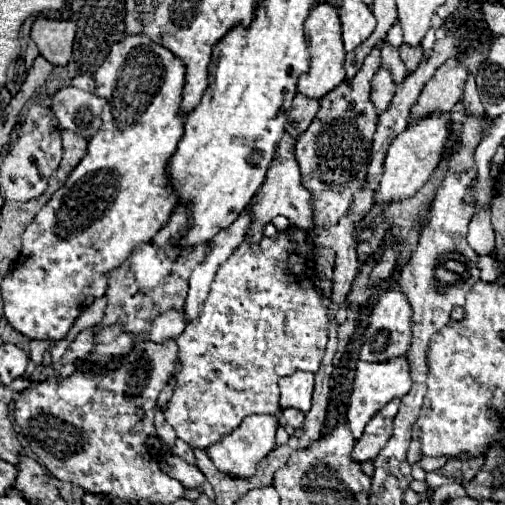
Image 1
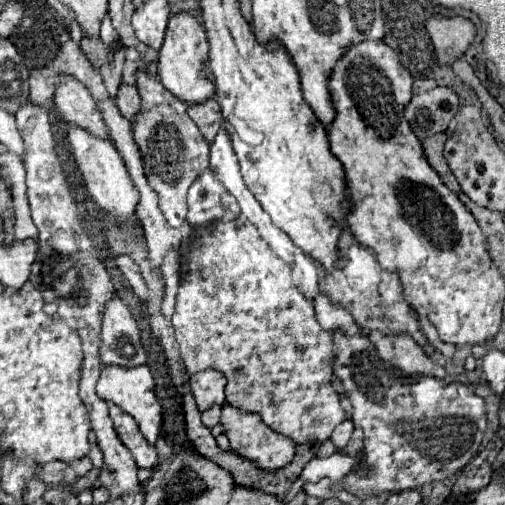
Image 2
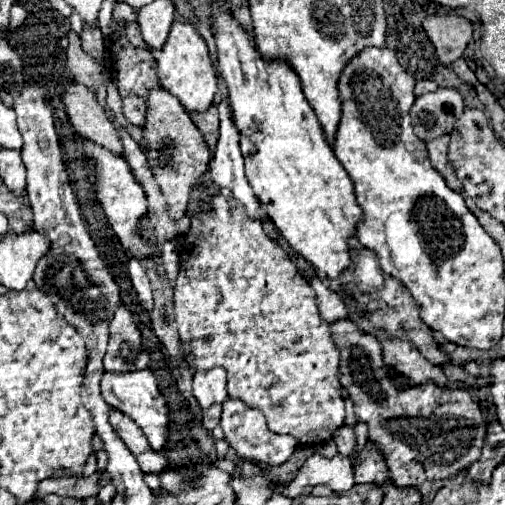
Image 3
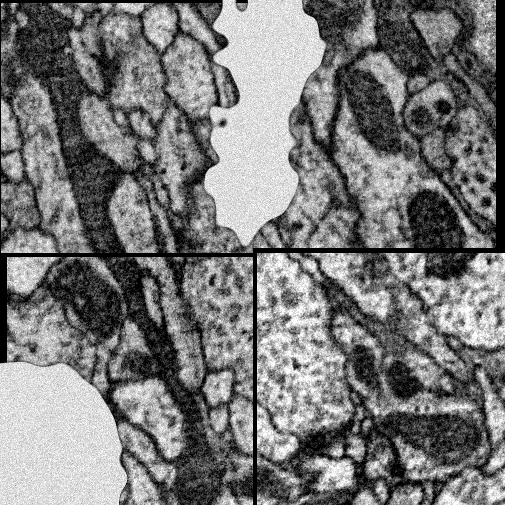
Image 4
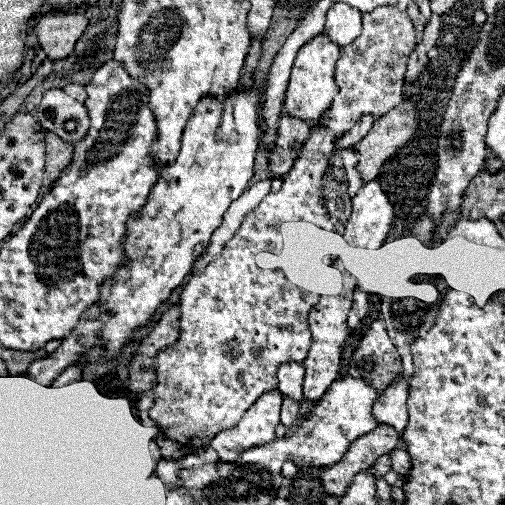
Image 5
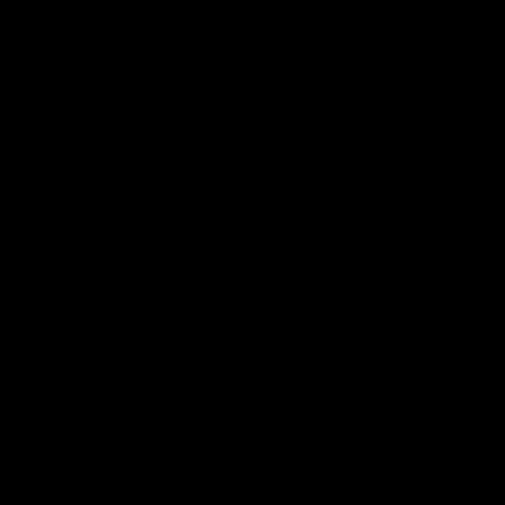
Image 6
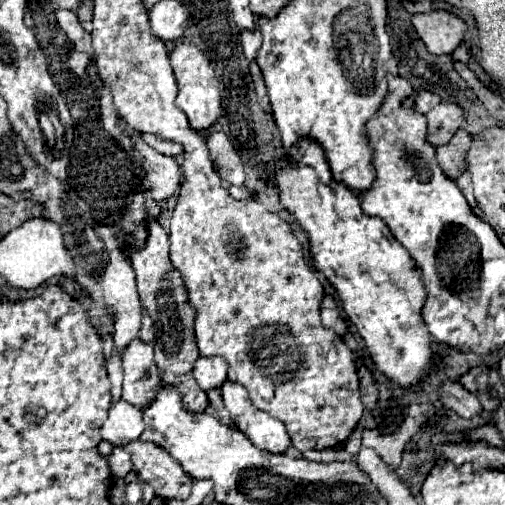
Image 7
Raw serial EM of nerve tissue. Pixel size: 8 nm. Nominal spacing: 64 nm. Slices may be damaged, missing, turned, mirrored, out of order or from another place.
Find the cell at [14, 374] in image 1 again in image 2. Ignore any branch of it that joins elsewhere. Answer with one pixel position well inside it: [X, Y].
[499, 369]

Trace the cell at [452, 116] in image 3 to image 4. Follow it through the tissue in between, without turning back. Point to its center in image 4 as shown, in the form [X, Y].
[435, 108]

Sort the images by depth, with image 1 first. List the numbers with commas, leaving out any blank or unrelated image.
1, 2, 3, 4, 5, 7

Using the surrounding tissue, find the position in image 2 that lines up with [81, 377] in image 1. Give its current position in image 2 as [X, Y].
[423, 377]

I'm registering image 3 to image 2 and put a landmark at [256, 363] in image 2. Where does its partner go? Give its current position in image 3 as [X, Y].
[256, 363]

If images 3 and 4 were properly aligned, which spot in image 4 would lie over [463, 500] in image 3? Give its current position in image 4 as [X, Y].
[467, 499]

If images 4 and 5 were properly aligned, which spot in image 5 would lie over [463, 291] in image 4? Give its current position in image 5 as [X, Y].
[45, 292]

